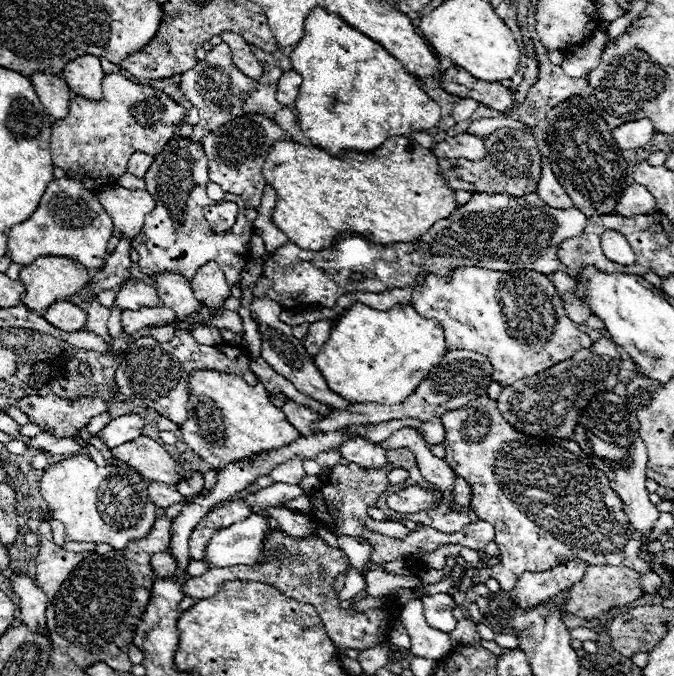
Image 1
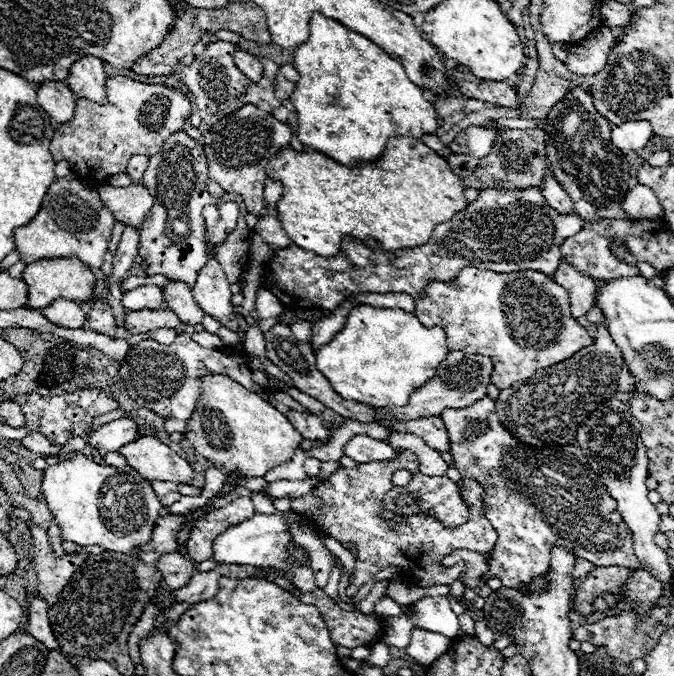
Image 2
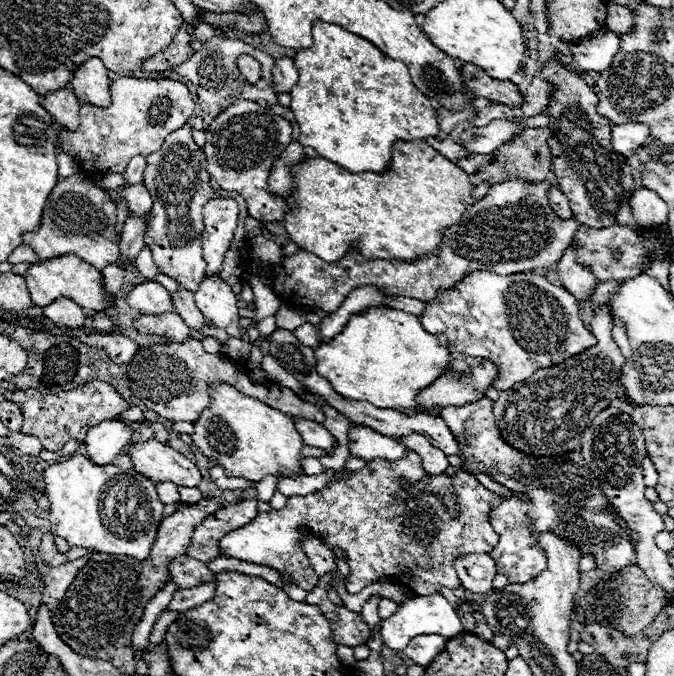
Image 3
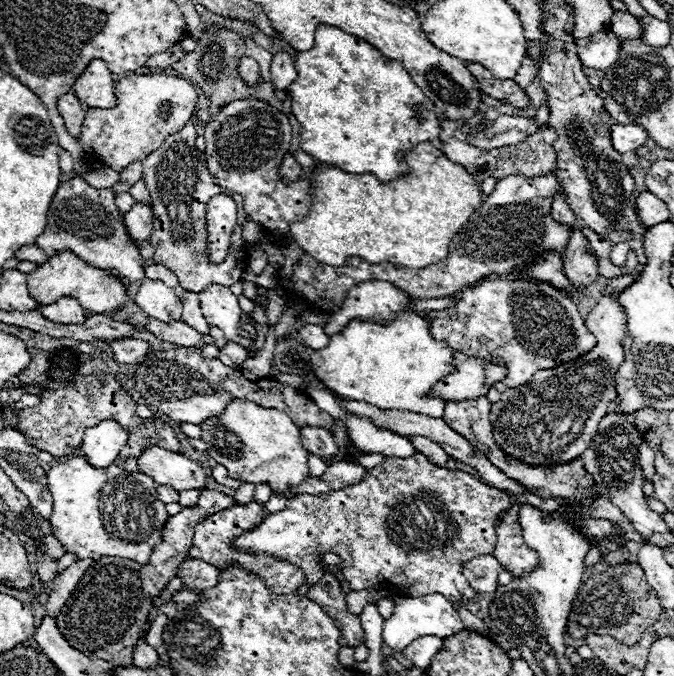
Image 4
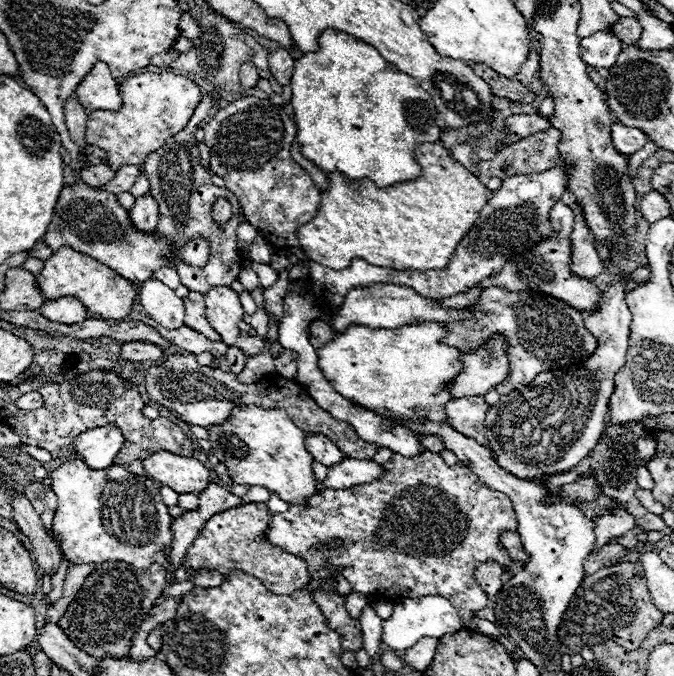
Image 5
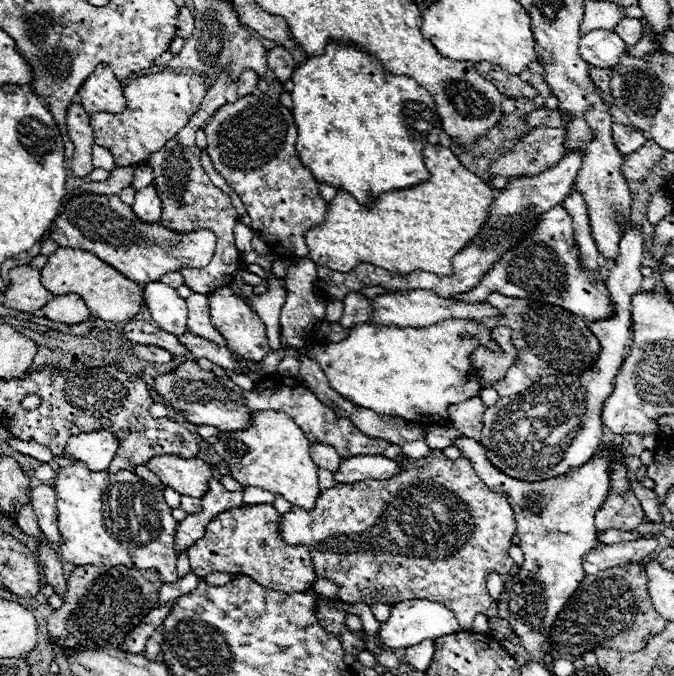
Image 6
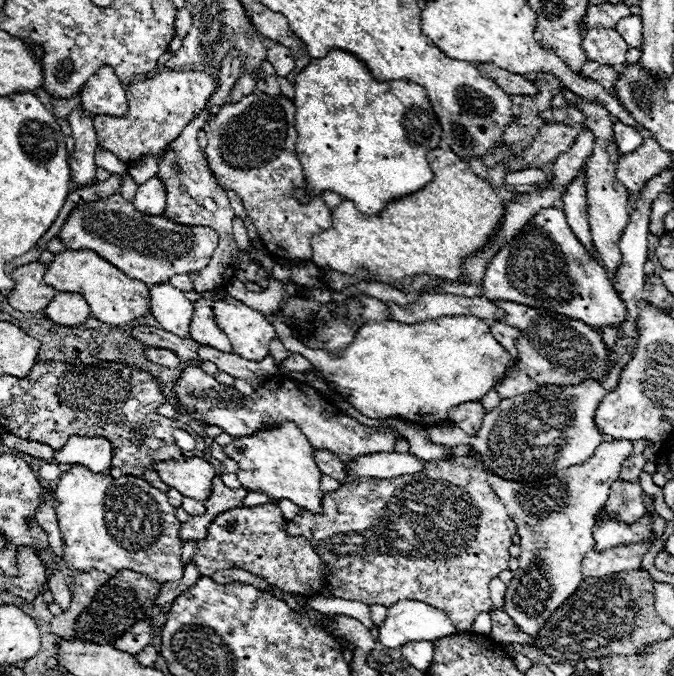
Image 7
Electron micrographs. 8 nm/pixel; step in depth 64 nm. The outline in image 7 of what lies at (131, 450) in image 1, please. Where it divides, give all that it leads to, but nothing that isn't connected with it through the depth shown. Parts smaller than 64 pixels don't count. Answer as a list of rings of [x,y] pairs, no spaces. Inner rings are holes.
[[[204,458],[158,462],[156,472],[162,482],[176,488],[182,496],[206,502],[206,498],[212,494],[212,478],[216,476],[216,468]]]

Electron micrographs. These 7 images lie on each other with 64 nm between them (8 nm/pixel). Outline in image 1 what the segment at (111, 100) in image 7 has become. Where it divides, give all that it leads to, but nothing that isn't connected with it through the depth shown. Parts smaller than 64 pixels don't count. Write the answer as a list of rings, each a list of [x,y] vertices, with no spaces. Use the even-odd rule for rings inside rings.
[[[86,54],[86,56],[72,60],[68,64],[68,68],[64,68],[62,78],[74,94],[90,98],[90,100],[102,98],[104,72],[102,72],[100,60],[96,56]]]

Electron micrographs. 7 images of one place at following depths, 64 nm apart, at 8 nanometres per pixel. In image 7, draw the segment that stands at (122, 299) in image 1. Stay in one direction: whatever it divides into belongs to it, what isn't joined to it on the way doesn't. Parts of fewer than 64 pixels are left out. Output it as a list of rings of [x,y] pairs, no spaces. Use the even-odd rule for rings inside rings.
[[[170,284],[150,286],[150,312],[164,330],[180,338],[188,336],[194,304],[184,296],[182,290]]]

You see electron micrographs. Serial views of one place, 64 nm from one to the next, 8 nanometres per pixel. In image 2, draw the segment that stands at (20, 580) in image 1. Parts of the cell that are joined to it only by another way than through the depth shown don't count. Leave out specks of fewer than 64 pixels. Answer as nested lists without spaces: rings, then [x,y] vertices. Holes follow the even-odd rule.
[[[28,594],[30,600],[30,614],[28,614],[28,626],[26,632],[40,640],[48,650],[62,650],[58,640],[54,638],[50,620],[48,620],[48,604],[42,598],[34,598]]]

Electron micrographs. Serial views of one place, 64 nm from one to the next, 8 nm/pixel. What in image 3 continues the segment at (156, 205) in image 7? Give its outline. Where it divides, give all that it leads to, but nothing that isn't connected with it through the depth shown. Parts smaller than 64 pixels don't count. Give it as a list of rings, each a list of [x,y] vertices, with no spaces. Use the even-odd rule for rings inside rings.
[[[128,216],[126,224],[122,228],[122,242],[120,242],[120,252],[124,258],[134,258],[144,246],[146,238],[146,218],[136,218]]]

